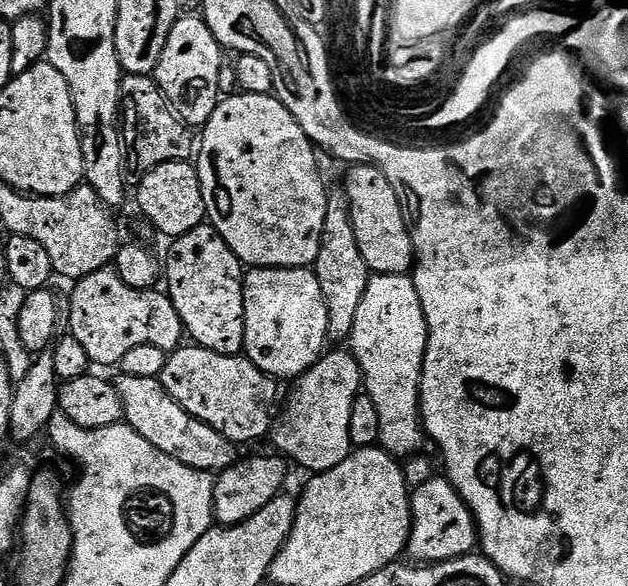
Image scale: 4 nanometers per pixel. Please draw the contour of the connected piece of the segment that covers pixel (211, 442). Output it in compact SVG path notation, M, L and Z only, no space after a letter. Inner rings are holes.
M119 376L116 381L118 395L122 400L125 424L132 426L156 451L164 451L172 459L184 463L188 467L198 469L202 473L219 474L234 464L236 460L235 442L229 441L220 431L208 427L208 423L198 421L192 415L188 415L168 395L166 388L162 386L157 377L152 379L132 379Z

